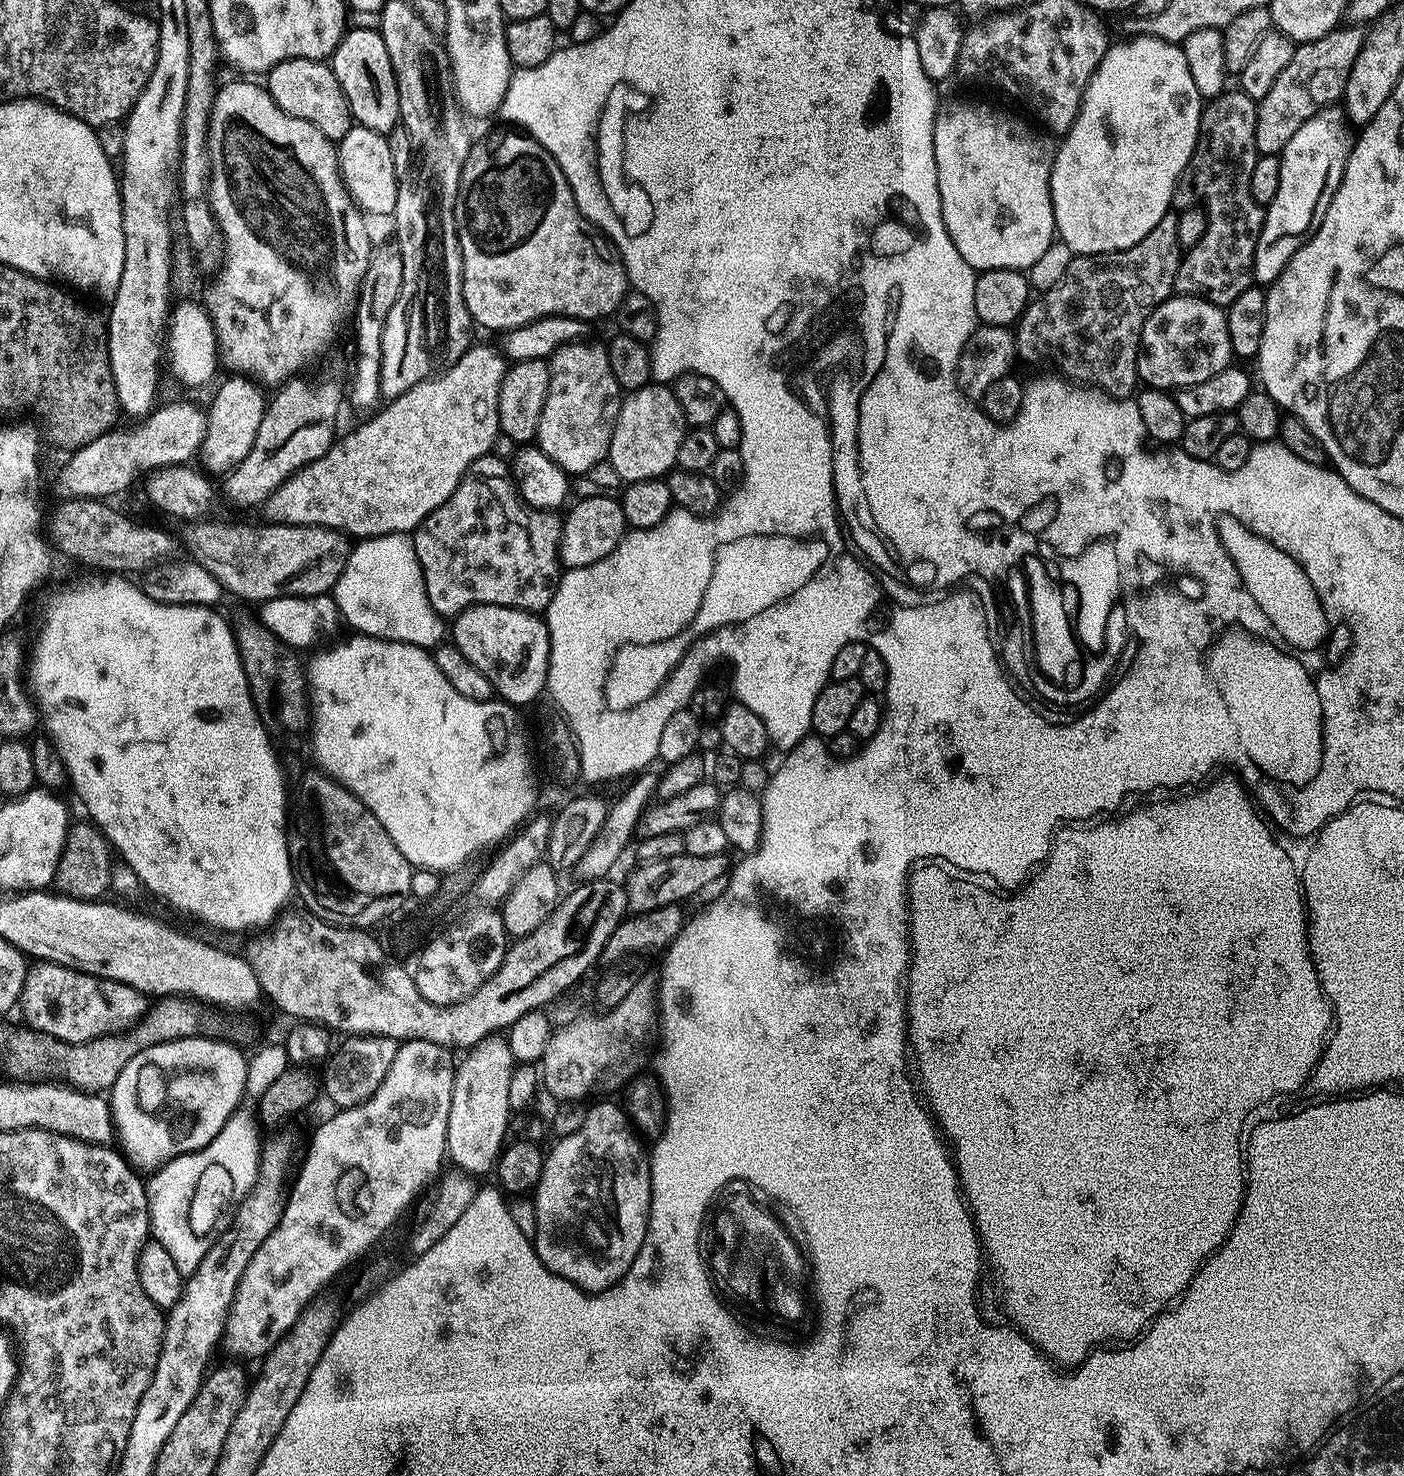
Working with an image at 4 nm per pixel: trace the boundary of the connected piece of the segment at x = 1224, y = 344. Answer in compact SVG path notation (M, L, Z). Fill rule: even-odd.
M1173 294L1152 311L1142 330L1136 374L1147 387L1175 390L1214 378L1233 360L1225 309L1199 294Z

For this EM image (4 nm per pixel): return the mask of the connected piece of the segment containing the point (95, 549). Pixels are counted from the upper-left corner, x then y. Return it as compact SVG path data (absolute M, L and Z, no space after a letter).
M64 498L52 512L52 521L48 532L52 535L51 543L56 543L55 551L64 556L73 556L80 564L89 564L92 570L104 574L139 573L149 564L167 557L172 548L172 540L164 532L155 532L152 528L143 528L135 524L128 516L115 512L111 503L103 499Z

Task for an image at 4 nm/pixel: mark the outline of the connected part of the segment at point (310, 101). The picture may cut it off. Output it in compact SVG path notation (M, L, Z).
M294 58L284 60L280 64L275 64L266 74L266 87L286 110L294 118L302 118L302 122L310 122L327 140L338 142L350 134L354 126L350 102L346 100L346 94L338 82L338 78L332 73L331 67L322 60L307 60L306 58Z

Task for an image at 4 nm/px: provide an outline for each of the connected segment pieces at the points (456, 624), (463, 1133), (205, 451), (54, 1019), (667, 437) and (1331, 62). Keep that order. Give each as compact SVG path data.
M475 604L462 610L451 621L450 640L455 644L478 670L482 670L490 678L493 693L501 701L513 706L528 704L539 692L545 691L548 682L548 655L550 642L548 641L548 625L537 613L523 612L521 608L507 608L497 604Z
M493 1034L487 1036L485 1040L478 1041L472 1048L467 1049L465 1056L468 1057L464 1061L462 1059L459 1061L456 1069L456 1081L452 1084L446 1152L450 1160L452 1158L453 1162L460 1167L457 1169L461 1173L476 1177L482 1175L483 1172L491 1173L493 1171L494 1165L506 1144L504 1135L508 1132L508 1115L510 1115L507 1099L514 1059L507 1039L500 1034Z
M228 379L232 380L226 381L217 390L212 405L206 408L204 437L198 451L198 460L204 463L205 470L220 472L219 474L231 472L240 465L242 458L246 458L246 454L250 454L250 446L254 446L254 434L258 434L258 426L262 422L266 407L265 397L260 397L255 392L257 389L247 379Z
M50 960L27 965L18 1001L19 1011L24 1011L23 1023L27 1027L71 1044L81 1044L126 1030L140 1019L149 1006L149 997L130 984L101 980L91 971L53 964Z
M649 382L621 399L606 460L612 463L613 470L624 482L655 480L676 468L678 446L682 446L686 419L682 406L678 406L675 391L665 384Z
M1337 26L1322 38L1296 44L1294 58L1290 58L1286 70L1278 74L1274 86L1270 86L1266 98L1256 105L1256 150L1261 156L1279 156L1286 142L1314 114L1325 106L1332 106L1344 95L1344 87L1350 78L1350 70L1364 45L1365 29L1360 26Z

